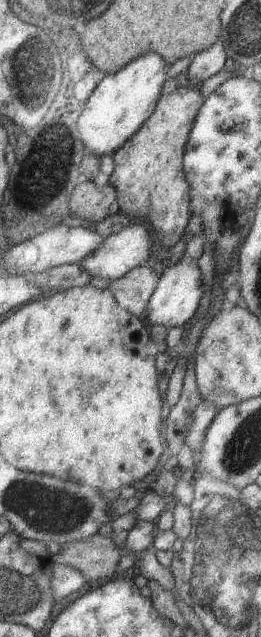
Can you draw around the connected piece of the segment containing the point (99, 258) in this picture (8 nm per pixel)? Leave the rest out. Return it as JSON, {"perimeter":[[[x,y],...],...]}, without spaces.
{"perimeter":[[[132,222],[127,227],[103,238],[103,242],[91,254],[87,254],[81,262],[77,262],[91,277],[113,280],[123,276],[128,270],[144,264],[147,260],[152,263],[149,256],[149,232],[141,222]]]}

